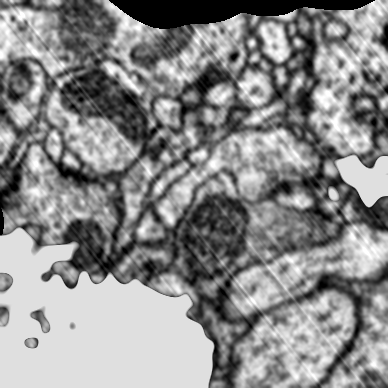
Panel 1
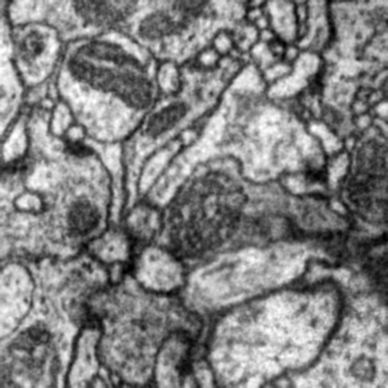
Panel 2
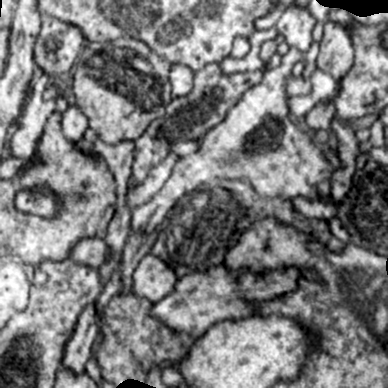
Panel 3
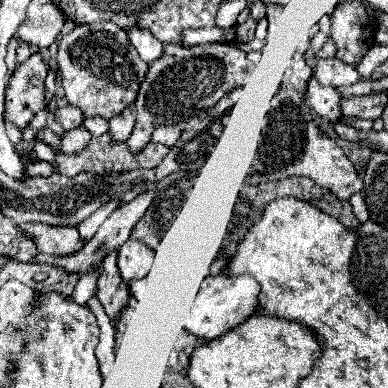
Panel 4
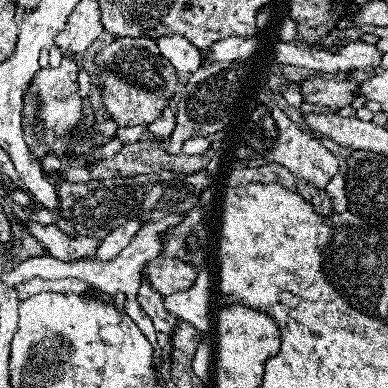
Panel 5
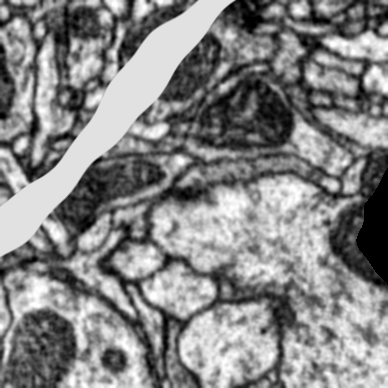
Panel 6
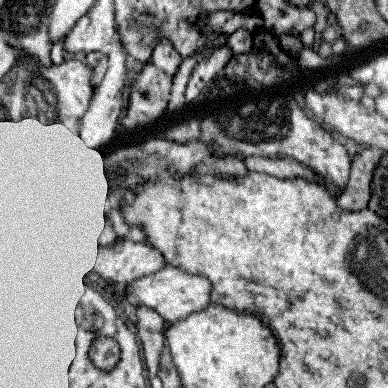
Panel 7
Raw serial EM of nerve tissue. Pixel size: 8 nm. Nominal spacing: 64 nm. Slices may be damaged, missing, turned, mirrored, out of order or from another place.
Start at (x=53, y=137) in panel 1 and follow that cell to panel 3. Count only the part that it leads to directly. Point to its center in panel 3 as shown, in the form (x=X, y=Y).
(x=74, y=124)

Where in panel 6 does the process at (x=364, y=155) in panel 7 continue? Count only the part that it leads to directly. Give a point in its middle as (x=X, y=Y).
(x=353, y=179)

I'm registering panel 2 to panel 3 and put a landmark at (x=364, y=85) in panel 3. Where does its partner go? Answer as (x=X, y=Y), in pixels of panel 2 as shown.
(x=353, y=61)

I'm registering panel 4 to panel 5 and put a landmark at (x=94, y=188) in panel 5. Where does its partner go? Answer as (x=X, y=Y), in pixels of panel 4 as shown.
(x=71, y=180)

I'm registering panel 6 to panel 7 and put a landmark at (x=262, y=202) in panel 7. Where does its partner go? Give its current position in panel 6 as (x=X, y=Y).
(x=266, y=206)

